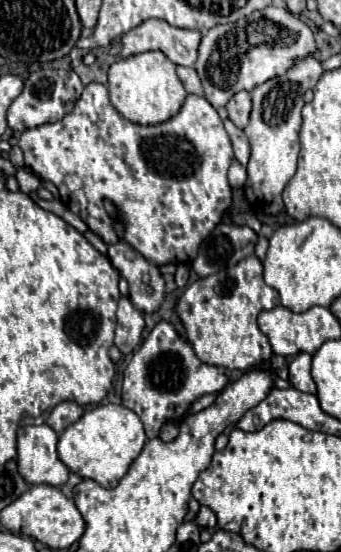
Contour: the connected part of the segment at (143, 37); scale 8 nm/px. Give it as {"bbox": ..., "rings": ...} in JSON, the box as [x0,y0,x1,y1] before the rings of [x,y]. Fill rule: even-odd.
{"bbox":[121,20,201,66],"rings":[[[145,20],[139,28],[123,34],[121,56],[133,56],[149,50],[163,52],[177,66],[193,66],[197,60],[201,34],[195,30],[171,28],[165,20]]]}

